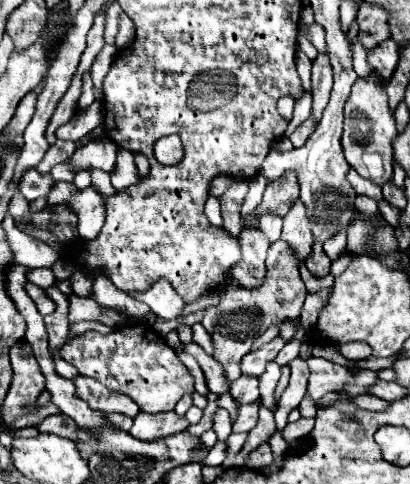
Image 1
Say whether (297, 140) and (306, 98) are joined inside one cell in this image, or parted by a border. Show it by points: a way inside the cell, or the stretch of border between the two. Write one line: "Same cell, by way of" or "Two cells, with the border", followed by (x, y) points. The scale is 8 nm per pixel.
Two cells, with the border (288, 137), (302, 122), (311, 117)

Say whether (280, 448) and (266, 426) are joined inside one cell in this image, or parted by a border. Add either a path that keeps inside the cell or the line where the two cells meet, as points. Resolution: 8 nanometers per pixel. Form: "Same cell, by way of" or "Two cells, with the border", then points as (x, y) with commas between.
Two cells, with the border (268, 443), (270, 437), (277, 431)

